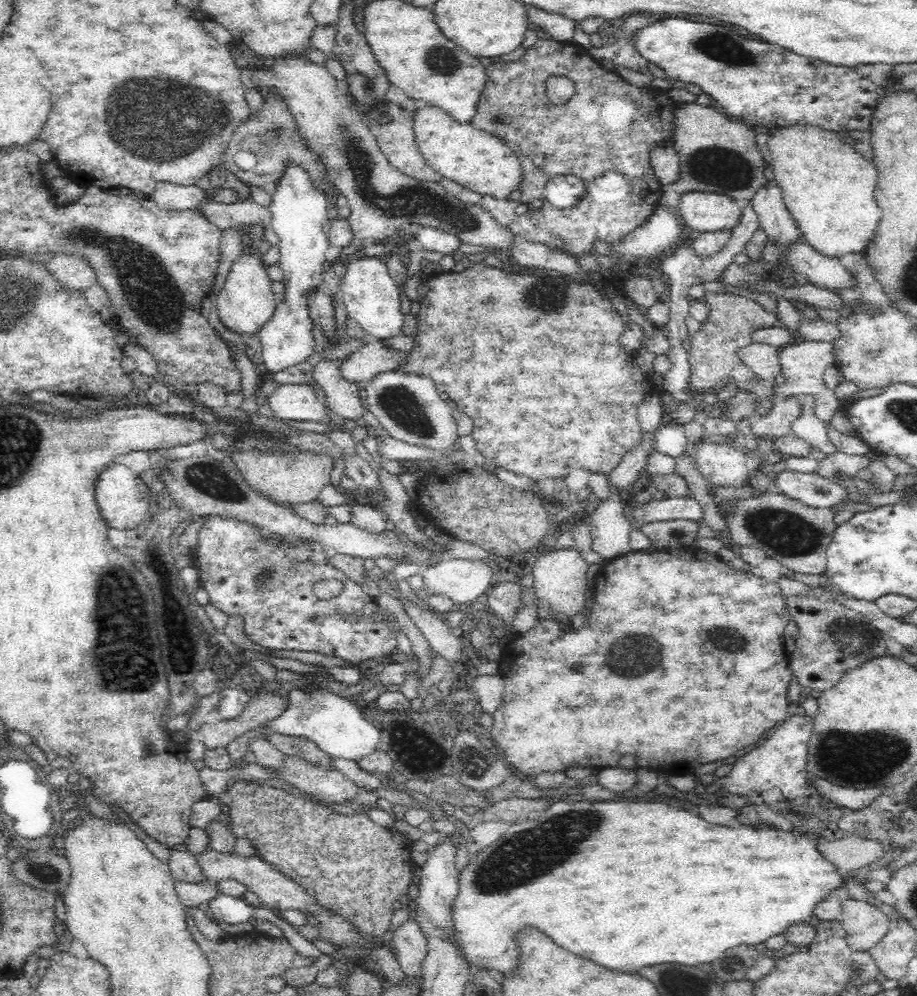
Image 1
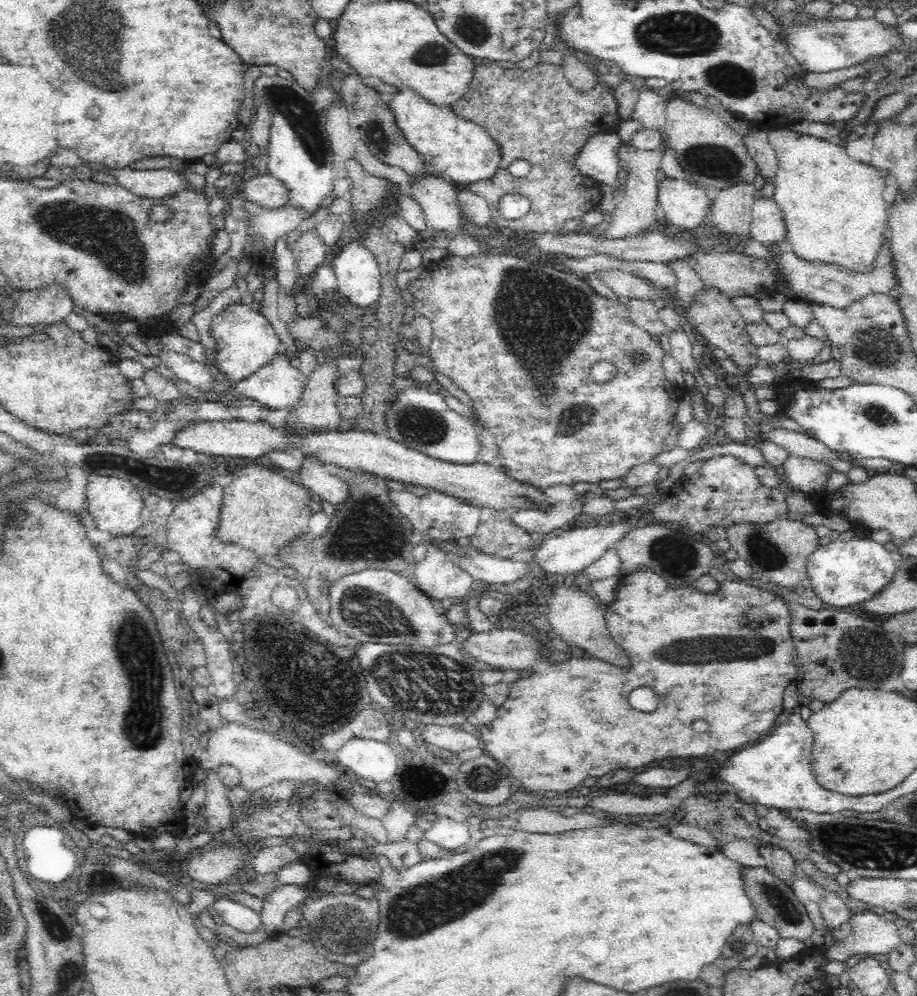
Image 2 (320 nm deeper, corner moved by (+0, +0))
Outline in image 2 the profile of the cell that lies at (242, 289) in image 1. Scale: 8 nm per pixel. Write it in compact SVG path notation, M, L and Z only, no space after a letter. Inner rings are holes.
M238 300L213 316L210 333L217 343L213 356L215 372L218 377L235 383L248 378L264 364L268 364L272 356L283 349L276 331L260 310L252 310L250 306Z

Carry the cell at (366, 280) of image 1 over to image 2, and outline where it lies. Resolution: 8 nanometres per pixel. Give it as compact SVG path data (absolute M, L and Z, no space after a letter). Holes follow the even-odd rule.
M359 241L350 242L341 253L330 255L340 296L358 308L374 305L382 295L382 276L372 253Z

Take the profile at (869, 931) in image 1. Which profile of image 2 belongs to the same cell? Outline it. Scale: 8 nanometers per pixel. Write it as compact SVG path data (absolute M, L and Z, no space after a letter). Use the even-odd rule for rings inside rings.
M872 909L858 912L850 918L851 929L847 936L839 936L839 942L826 949L828 959L836 962L846 962L854 954L889 954L900 943L898 937L899 922L884 913Z

